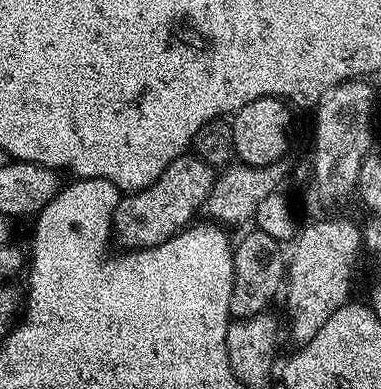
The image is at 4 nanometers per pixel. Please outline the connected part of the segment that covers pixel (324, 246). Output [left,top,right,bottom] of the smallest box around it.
[283,218,363,344]

